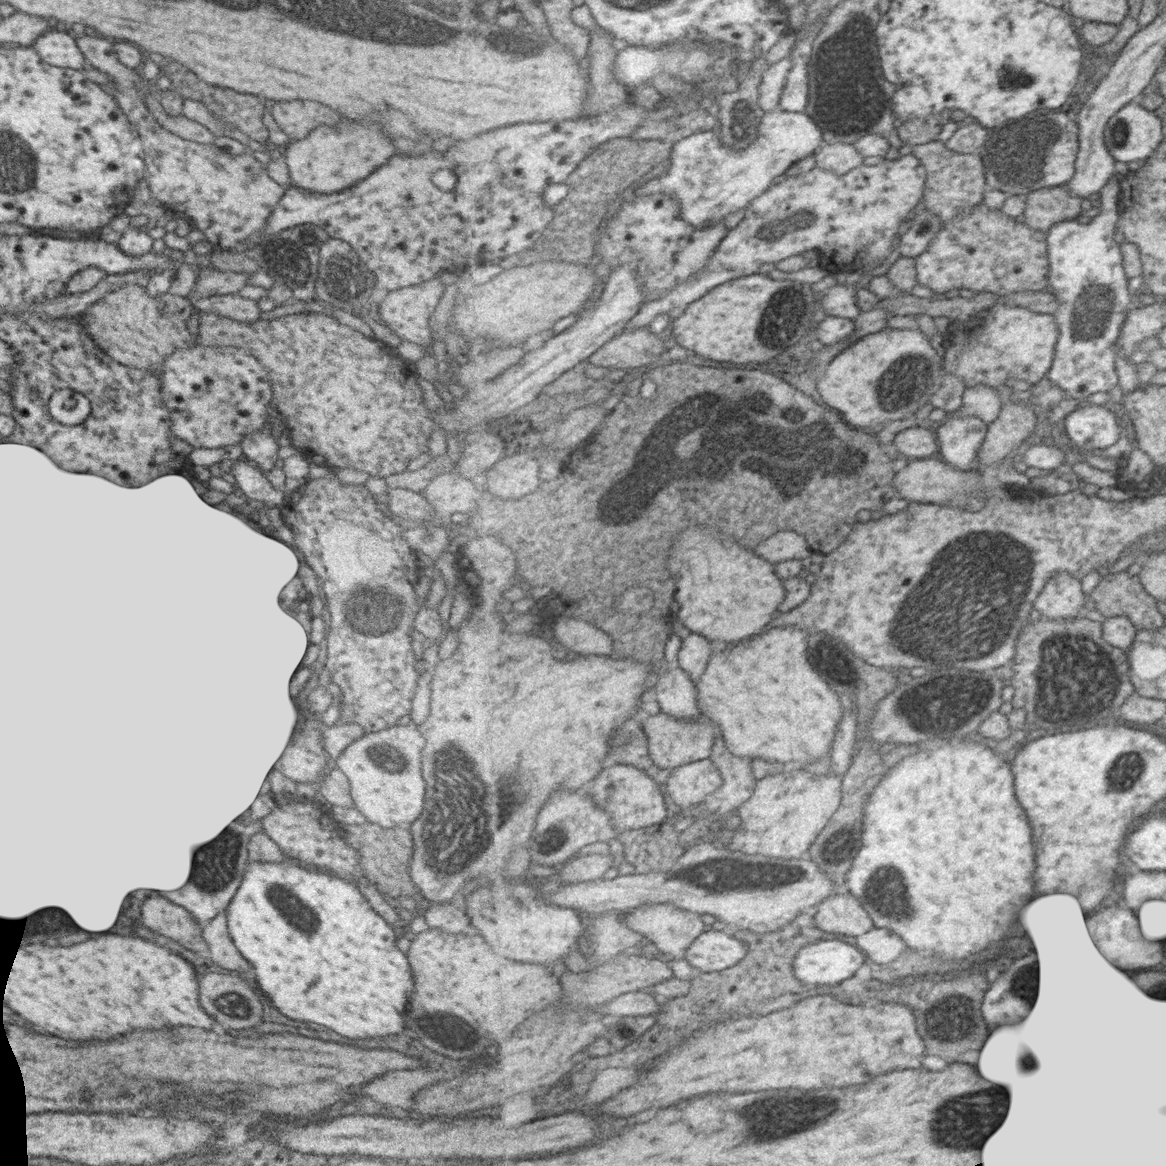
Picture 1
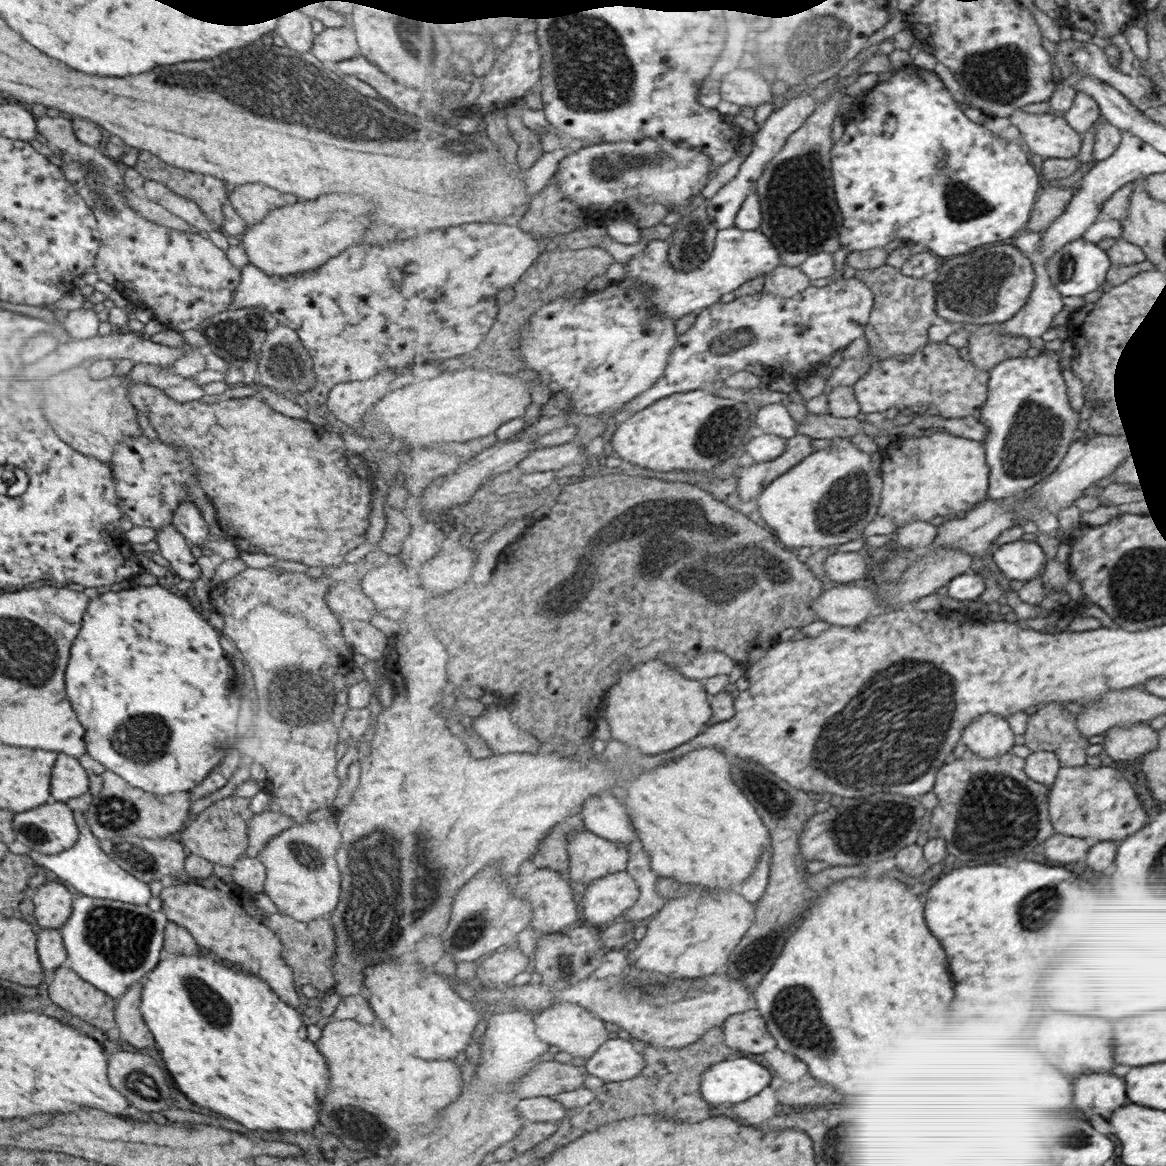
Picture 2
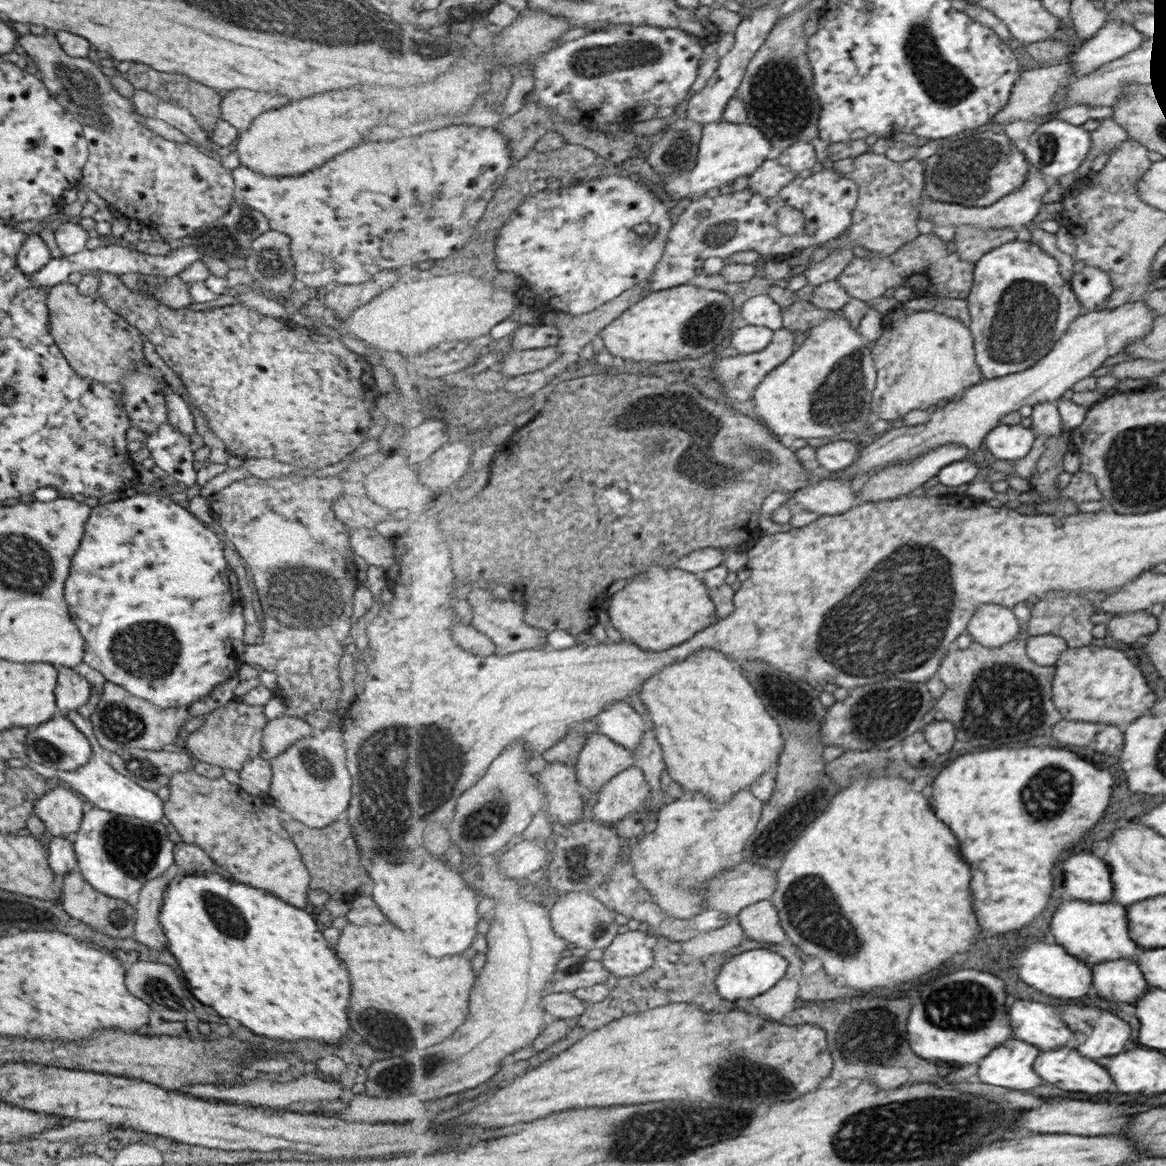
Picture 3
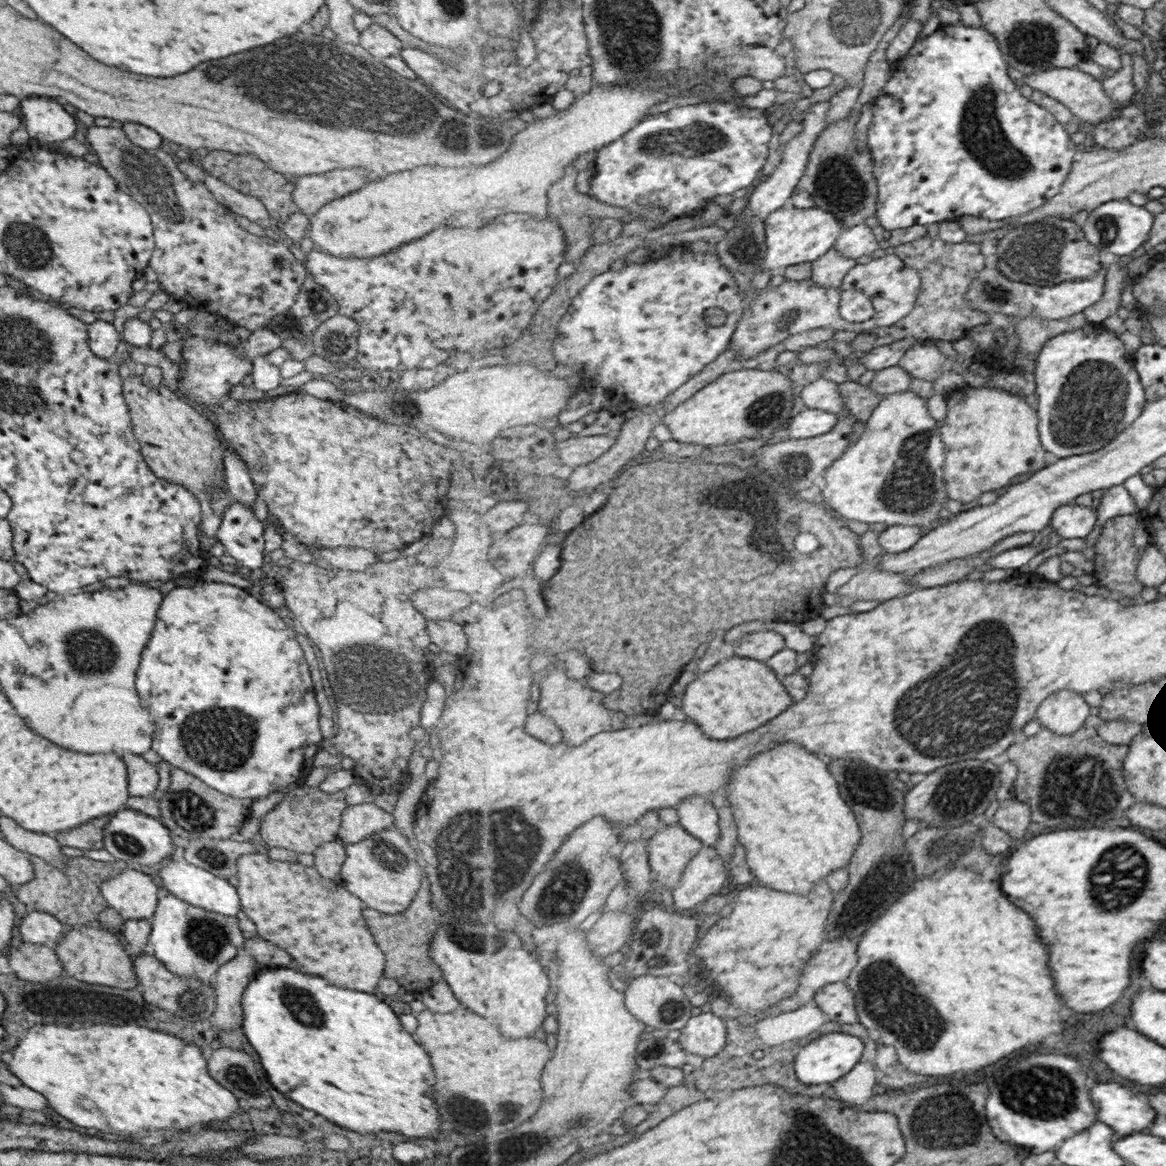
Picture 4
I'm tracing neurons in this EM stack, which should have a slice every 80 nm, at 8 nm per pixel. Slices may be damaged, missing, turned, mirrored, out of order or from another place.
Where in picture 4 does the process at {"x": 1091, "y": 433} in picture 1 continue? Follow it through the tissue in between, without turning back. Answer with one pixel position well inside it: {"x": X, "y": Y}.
{"x": 1073, "y": 521}

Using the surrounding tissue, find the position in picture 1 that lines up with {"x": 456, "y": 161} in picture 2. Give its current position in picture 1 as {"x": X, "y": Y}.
{"x": 498, "y": 63}

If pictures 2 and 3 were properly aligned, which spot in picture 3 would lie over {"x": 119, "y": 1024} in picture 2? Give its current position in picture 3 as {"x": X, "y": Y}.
{"x": 131, "y": 934}

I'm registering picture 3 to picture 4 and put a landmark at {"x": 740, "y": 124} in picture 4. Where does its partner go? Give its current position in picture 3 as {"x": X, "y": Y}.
{"x": 674, "y": 41}

